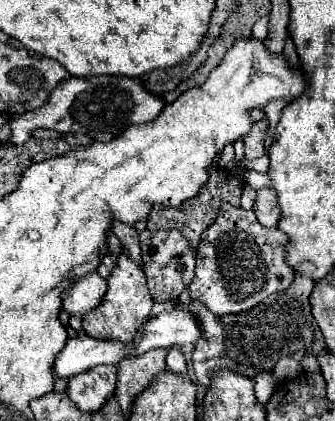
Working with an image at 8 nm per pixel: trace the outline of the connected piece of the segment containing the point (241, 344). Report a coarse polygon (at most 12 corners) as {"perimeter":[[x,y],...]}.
{"perimeter":[[313,280],[239,314],[191,300],[201,338],[193,370],[271,372],[311,346]]}

